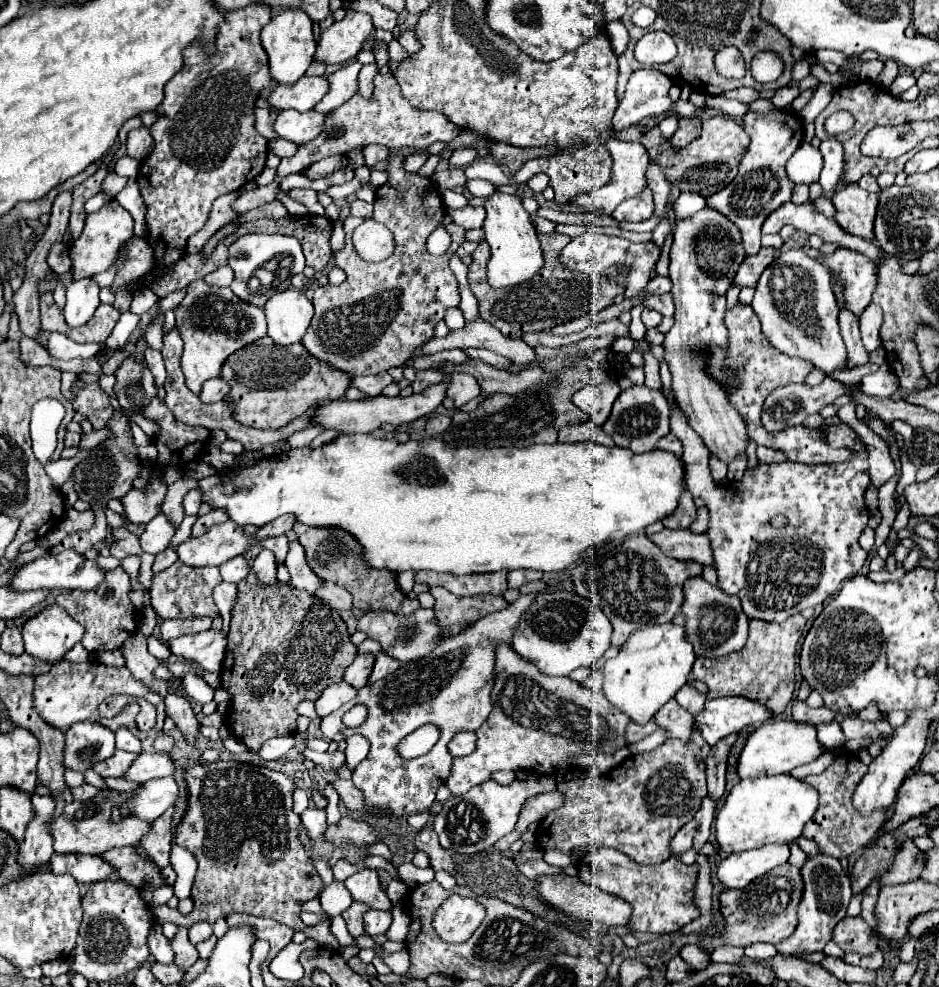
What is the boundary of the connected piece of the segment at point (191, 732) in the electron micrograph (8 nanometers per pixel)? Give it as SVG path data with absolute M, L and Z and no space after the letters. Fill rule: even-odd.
M169 690L169 694L165 696L165 710L167 710L167 716L175 720L177 728L185 734L189 742L193 742L199 736L199 722L191 712L191 702L187 696L175 690Z

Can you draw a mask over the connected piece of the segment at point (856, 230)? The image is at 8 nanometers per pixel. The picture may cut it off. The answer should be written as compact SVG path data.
M847 184L835 196L831 198L837 208L837 224L855 236L861 236L863 240L875 240L873 236L873 222L877 212L879 194L871 194L859 184Z

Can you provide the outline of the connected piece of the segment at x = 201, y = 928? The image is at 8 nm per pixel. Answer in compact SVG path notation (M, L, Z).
M199 922L199 924L193 924L189 928L189 942L191 944L199 944L203 940L207 940L211 936L212 926L209 926L207 922Z

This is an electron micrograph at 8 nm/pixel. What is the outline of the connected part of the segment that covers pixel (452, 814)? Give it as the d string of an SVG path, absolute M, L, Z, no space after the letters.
M533 776L529 780L515 780L513 786L501 786L495 780L487 780L487 782L471 788L467 794L459 796L459 798L451 796L443 804L443 810L435 816L435 822L433 822L433 828L439 834L439 844L453 846L453 850L463 852L463 854L487 850L501 836L509 834L515 828L519 810L529 796L541 794L541 792L551 792L551 790L555 790L555 778L551 778L551 776L535 778Z

